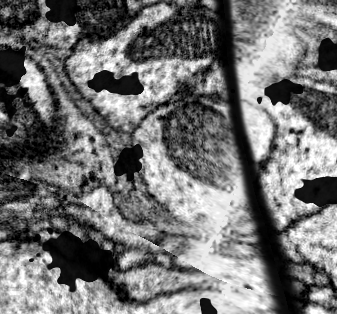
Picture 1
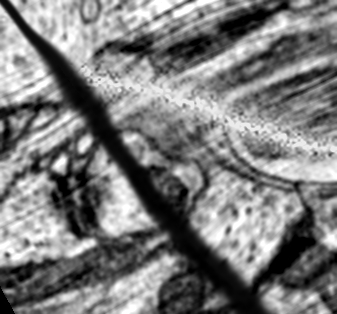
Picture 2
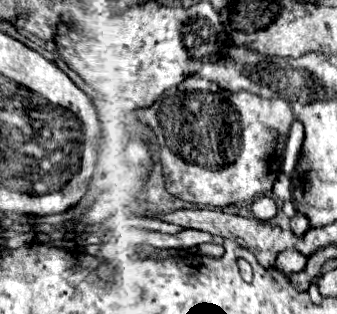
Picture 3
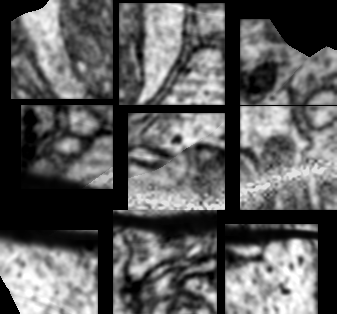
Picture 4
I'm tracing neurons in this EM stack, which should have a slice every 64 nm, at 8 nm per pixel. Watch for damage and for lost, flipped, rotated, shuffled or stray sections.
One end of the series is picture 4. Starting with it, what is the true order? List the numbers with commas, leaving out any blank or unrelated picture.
4, 3, 2, 1

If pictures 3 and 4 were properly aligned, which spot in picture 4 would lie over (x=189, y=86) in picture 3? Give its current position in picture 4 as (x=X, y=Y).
(x=246, y=163)

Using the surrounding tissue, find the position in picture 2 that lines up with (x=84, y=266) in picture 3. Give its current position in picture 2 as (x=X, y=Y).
(x=155, y=35)

